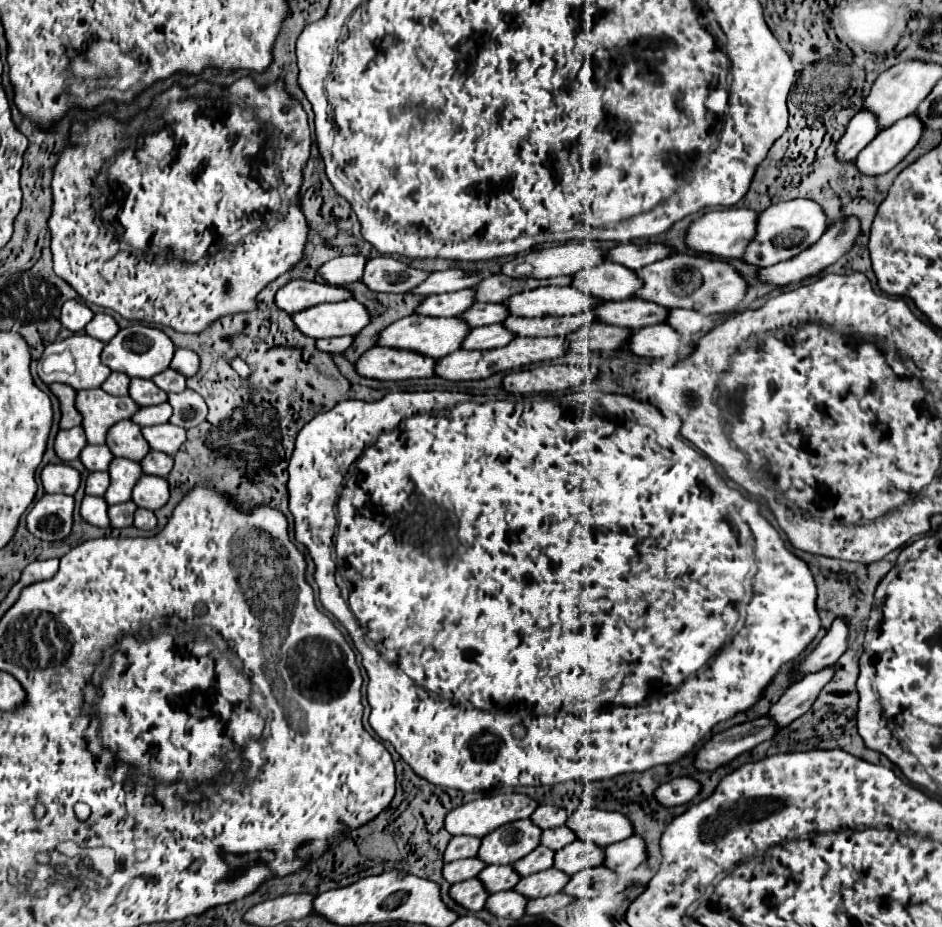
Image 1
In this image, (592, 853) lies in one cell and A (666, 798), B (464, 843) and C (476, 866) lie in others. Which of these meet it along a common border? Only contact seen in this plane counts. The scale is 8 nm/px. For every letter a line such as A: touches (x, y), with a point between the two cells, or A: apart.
A: apart
B: apart
C: apart

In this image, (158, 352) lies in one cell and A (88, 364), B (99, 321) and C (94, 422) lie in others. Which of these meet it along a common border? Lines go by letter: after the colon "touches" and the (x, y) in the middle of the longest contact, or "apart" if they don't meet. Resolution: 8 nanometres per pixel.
A: touches (103, 362)
B: touches (114, 336)
C: apart

